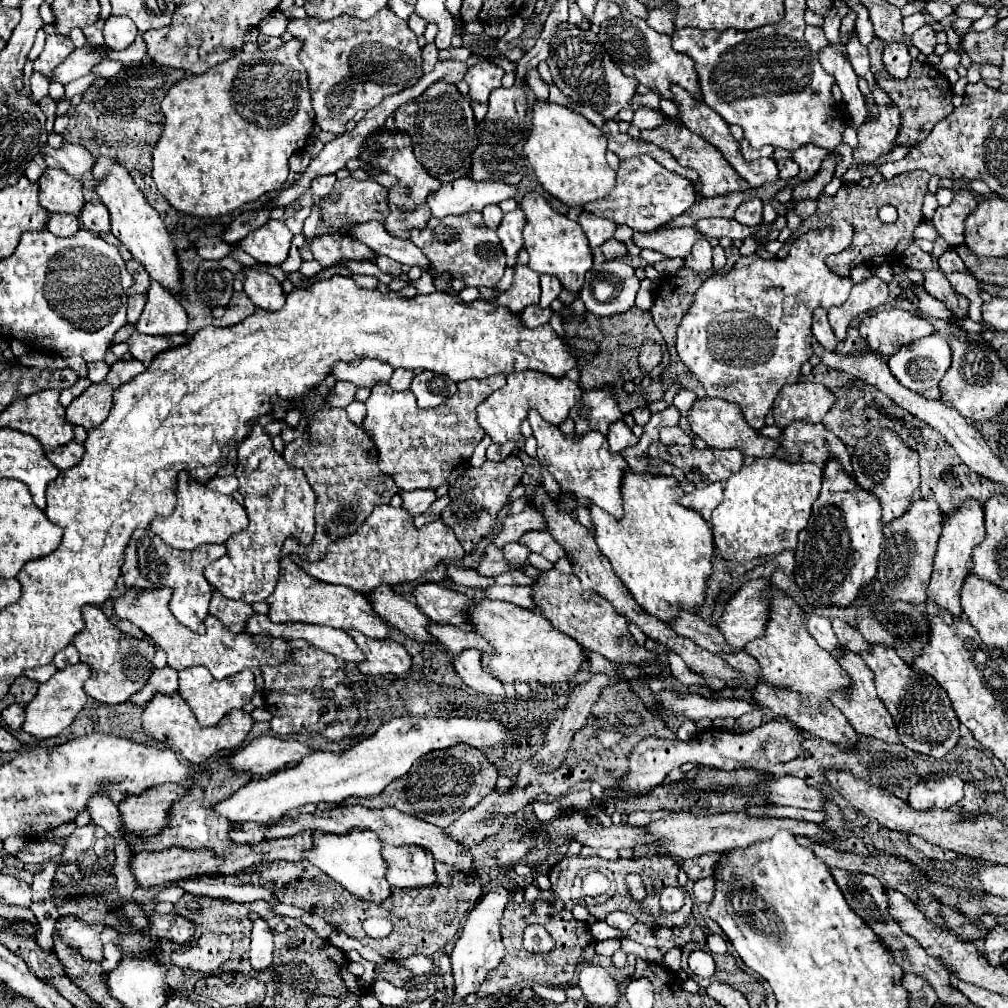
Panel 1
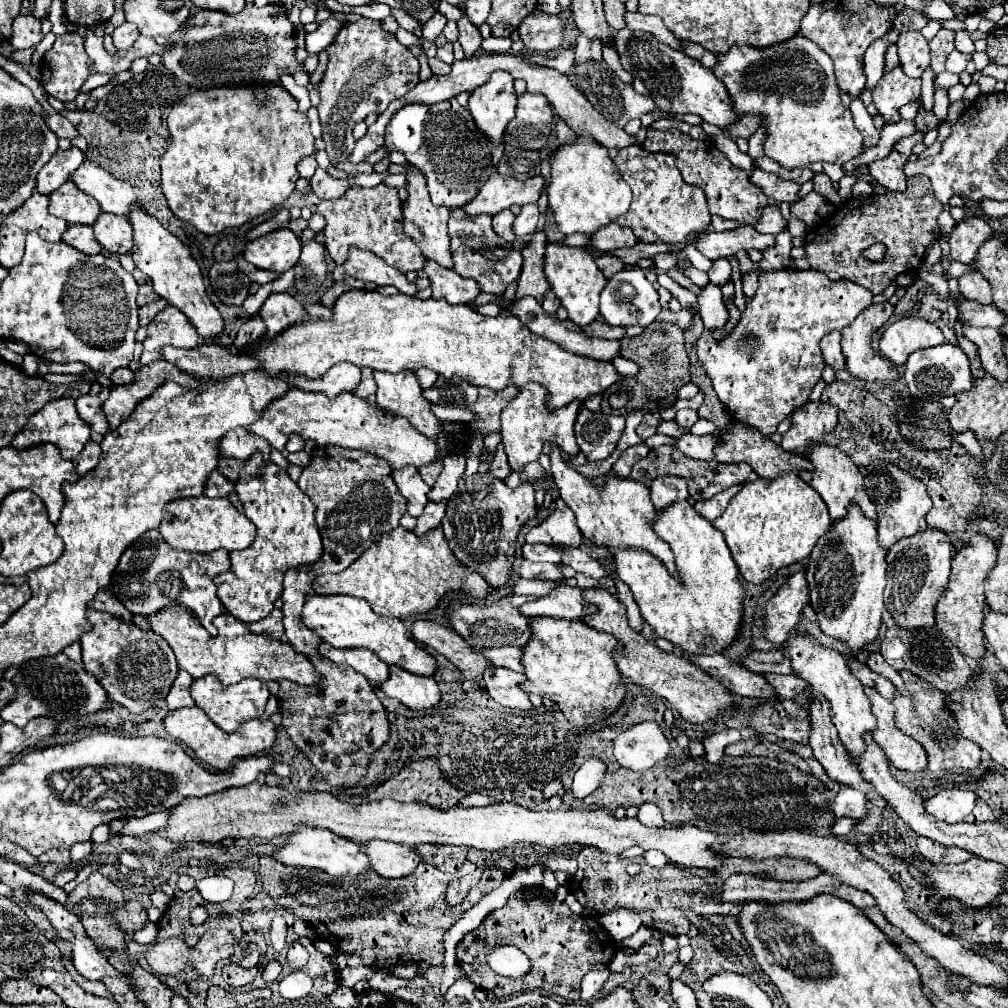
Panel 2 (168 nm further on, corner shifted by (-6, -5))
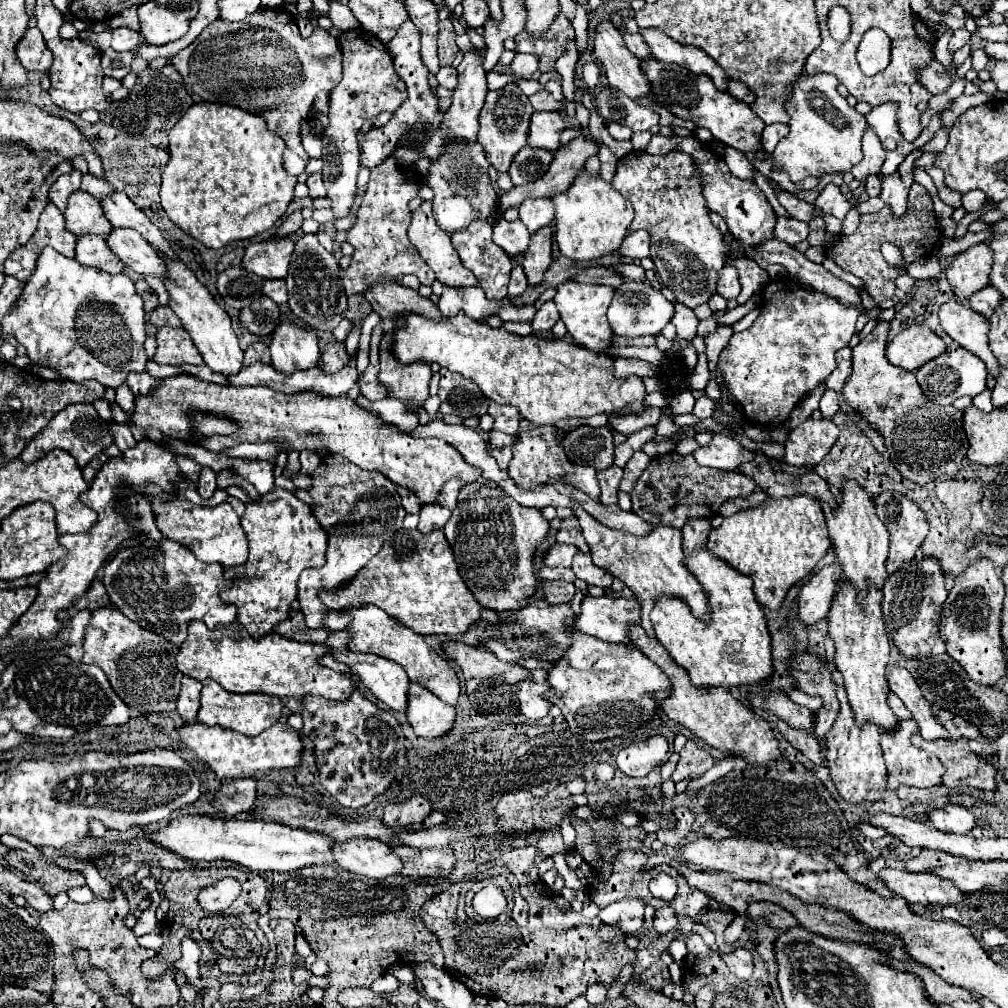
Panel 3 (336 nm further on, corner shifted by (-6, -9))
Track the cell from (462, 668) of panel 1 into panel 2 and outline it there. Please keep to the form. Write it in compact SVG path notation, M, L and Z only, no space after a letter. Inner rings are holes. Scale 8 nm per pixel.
M489 668L483 674L485 678L485 686L487 686L487 694L503 704L505 708L517 708L517 710L531 710L533 704L529 700L529 694L523 692L519 688L519 684L527 682L523 678L523 674L511 672L507 668Z

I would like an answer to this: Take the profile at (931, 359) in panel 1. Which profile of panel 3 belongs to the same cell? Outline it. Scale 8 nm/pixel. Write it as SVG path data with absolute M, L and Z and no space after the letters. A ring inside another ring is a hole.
M955 348L955 350L943 352L935 360L929 360L925 366L921 366L915 372L915 378L929 402L945 406L945 404L951 404L953 400L957 400L959 396L977 396L979 392L983 392L987 386L987 368L985 368L983 360L977 358L975 354L971 354L969 350Z

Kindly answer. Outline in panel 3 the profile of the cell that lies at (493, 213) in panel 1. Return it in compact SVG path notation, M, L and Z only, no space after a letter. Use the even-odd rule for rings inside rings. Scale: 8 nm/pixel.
M497 218L493 224L493 242L499 244L511 256L525 252L529 246L529 238L531 234L521 220L507 222L505 218Z

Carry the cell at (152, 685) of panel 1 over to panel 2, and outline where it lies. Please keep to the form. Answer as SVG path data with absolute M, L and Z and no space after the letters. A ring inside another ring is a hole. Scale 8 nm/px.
M179 670L179 676L177 676L177 680L175 680L175 686L173 686L171 692L167 694L169 710L185 708L185 706L195 706L195 700L193 700L191 694L189 694L191 682L193 682L193 676L187 674L185 670Z

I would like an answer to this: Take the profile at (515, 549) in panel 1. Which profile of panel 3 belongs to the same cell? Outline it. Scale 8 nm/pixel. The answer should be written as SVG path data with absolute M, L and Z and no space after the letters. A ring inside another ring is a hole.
M553 544L545 554L543 554L543 564L545 566L571 566L571 560L575 556L577 548L567 546L567 544Z

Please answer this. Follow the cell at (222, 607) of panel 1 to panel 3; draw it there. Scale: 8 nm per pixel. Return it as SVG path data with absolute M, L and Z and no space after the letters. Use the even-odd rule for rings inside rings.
M291 610L289 618L285 618L283 622L279 622L273 632L289 638L289 640L299 640L299 642L311 642L311 644L323 644L327 638L327 630L319 628L319 630L311 630L303 624L303 614L299 610Z

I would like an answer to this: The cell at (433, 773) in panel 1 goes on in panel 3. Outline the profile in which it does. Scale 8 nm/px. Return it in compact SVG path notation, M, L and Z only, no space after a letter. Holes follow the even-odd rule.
M413 794L405 802L391 802L385 806L383 822L387 826L409 826L423 822L431 812L431 804L421 794Z

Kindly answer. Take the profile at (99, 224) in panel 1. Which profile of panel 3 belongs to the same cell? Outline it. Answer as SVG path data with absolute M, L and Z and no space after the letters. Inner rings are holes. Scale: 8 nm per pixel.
M113 228L105 238L111 252L137 274L147 276L165 276L165 264L159 258L159 252L135 230Z

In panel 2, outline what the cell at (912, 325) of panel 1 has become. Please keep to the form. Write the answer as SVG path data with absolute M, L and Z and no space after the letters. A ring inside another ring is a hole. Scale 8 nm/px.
M903 318L887 326L879 340L879 350L887 360L901 366L915 350L939 346L943 342L943 332L935 324L923 318Z

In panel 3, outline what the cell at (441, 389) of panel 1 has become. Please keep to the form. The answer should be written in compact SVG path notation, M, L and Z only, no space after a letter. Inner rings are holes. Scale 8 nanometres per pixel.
M439 370L441 384L439 384L439 398L441 398L441 414L455 414L461 418L483 416L487 412L487 398L475 386L475 382L463 378L461 374Z

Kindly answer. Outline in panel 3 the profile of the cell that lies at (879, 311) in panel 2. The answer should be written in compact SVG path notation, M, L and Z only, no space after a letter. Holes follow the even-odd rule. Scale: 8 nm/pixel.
M879 320L877 326L857 346L853 346L853 372L851 372L851 378L847 378L841 392L847 400L847 404L853 410L859 410L883 434L891 462L895 464L895 468L899 472L903 472L905 478L919 482L919 484L937 482L943 474L951 476L959 468L963 468L963 458L967 454L967 438L963 434L963 424L961 424L963 410L927 402L927 398L923 398L923 392L919 390L919 384L915 382L913 372L907 372L907 370L897 368L887 362L887 358L885 358L887 334L889 334L889 322Z

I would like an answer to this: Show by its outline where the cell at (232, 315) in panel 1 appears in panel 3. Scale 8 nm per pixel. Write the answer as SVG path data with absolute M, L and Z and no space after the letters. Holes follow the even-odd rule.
M253 342L245 348L245 358L243 358L243 366L251 366L255 362L271 362L269 358L269 350L265 342Z

